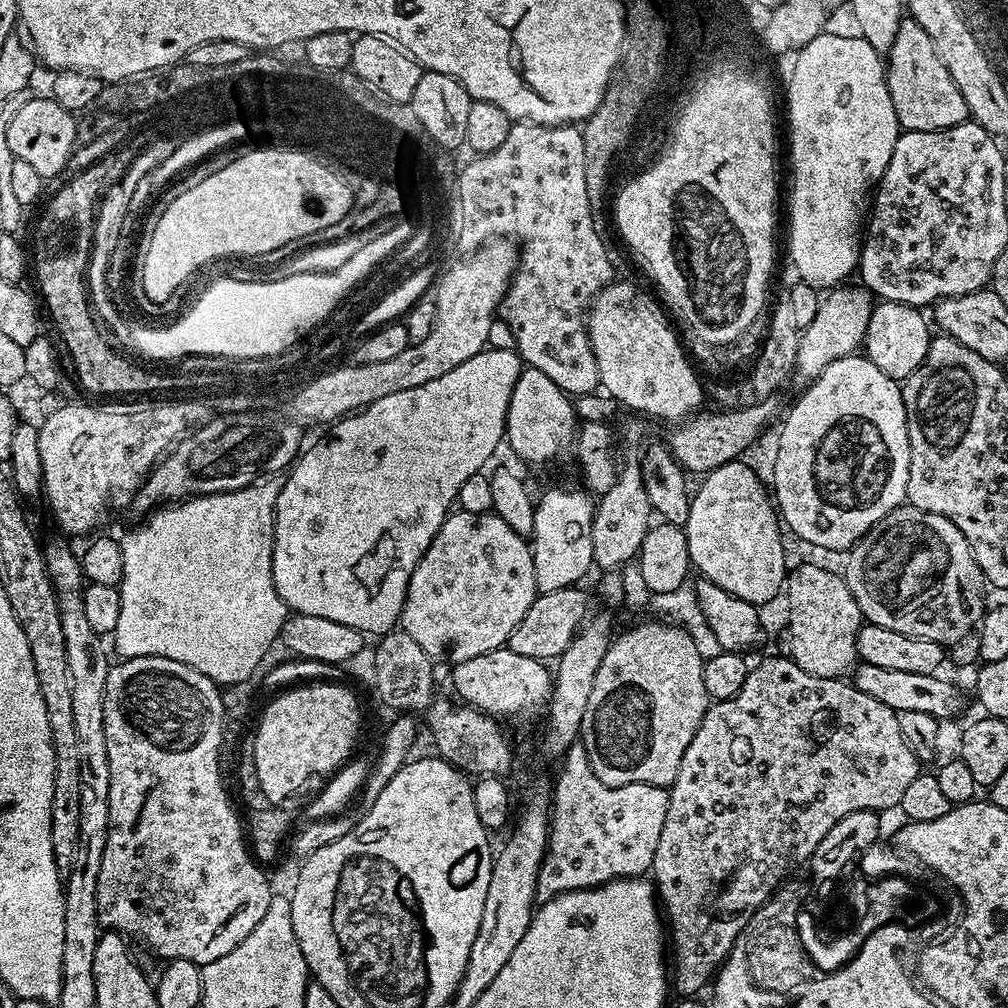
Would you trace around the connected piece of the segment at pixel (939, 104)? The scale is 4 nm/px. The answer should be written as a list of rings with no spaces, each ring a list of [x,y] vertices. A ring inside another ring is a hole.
[[[911,18],[901,19],[898,38],[894,38],[894,46],[886,53],[886,75],[890,102],[903,131],[937,132],[969,119],[966,98],[962,98],[958,86],[954,86],[950,70],[942,66],[942,58],[938,58],[934,42],[930,42],[926,30]]]

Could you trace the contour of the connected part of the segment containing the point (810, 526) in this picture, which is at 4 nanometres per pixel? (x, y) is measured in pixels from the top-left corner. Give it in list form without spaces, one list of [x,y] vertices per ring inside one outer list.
[[[853,354],[835,360],[805,388],[808,389],[797,398],[796,405],[789,410],[788,417],[785,418],[784,425],[780,428],[780,441],[776,444],[776,465],[772,468],[773,485],[771,484],[771,487],[774,489],[774,504],[787,531],[789,528],[798,539],[805,540],[806,543],[813,544],[816,548],[829,548],[832,552],[838,551],[839,548],[848,550],[856,541],[861,540],[879,520],[886,518],[886,514],[890,514],[905,503],[908,494],[908,471],[910,470],[910,442],[908,441],[908,419],[906,418],[904,393],[897,381],[882,374],[882,370],[878,370],[878,366],[874,366],[874,362],[870,362],[864,354]]]

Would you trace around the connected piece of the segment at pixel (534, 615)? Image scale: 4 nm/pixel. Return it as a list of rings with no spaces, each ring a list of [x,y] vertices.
[[[573,586],[540,592],[530,610],[526,610],[522,622],[514,626],[507,648],[514,650],[514,654],[523,654],[526,658],[534,658],[541,662],[552,662],[559,658],[566,650],[566,646],[570,646],[577,630],[589,615],[588,596],[582,589],[583,587]]]

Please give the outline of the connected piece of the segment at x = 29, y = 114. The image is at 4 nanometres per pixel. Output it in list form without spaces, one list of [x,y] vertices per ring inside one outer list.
[[[47,95],[37,100],[28,100],[12,116],[12,121],[3,129],[8,148],[15,159],[29,163],[45,178],[57,176],[66,166],[77,147],[76,120],[73,113],[65,110],[58,101]]]

